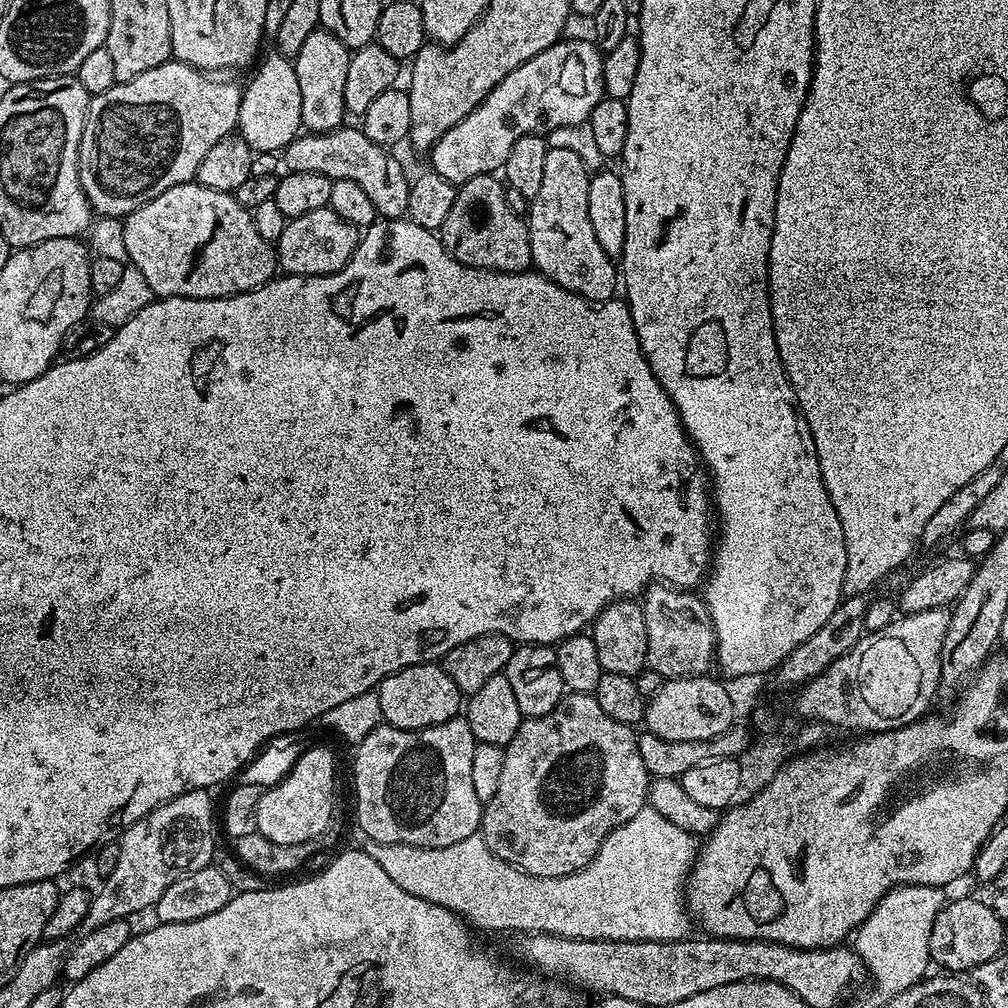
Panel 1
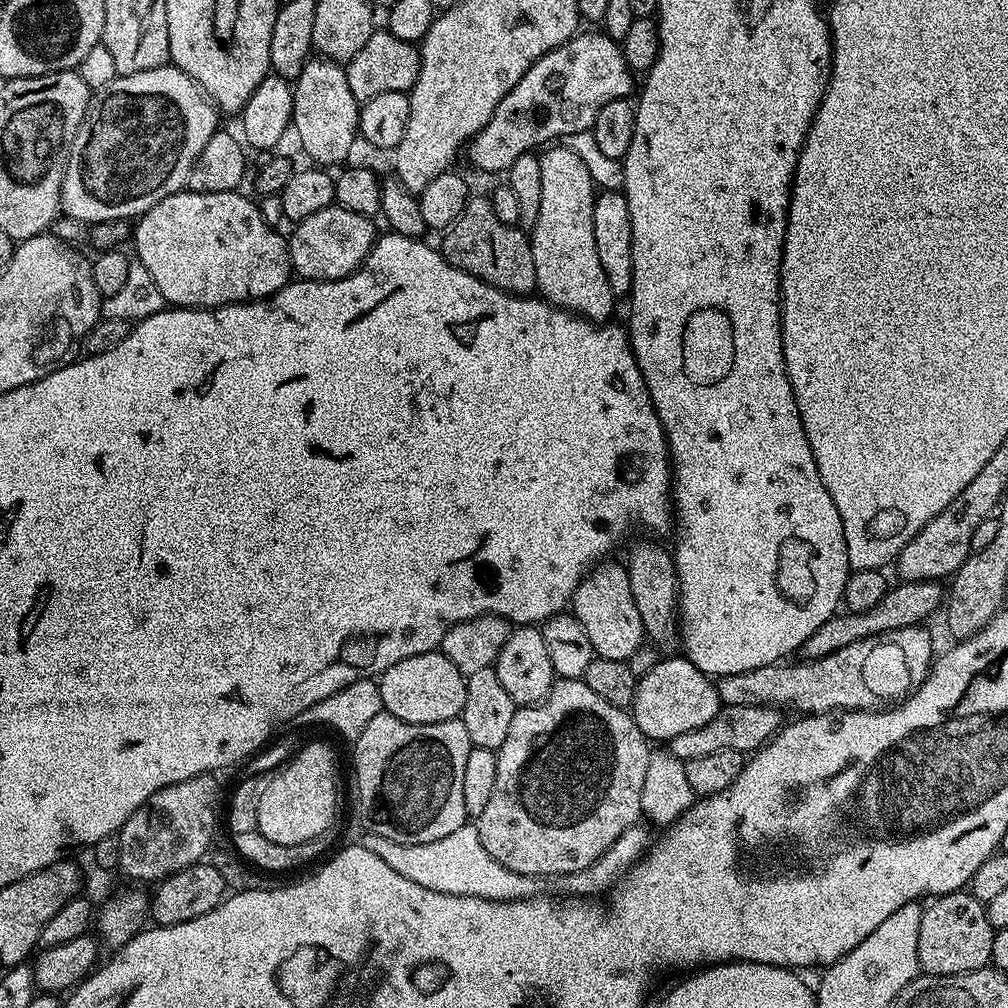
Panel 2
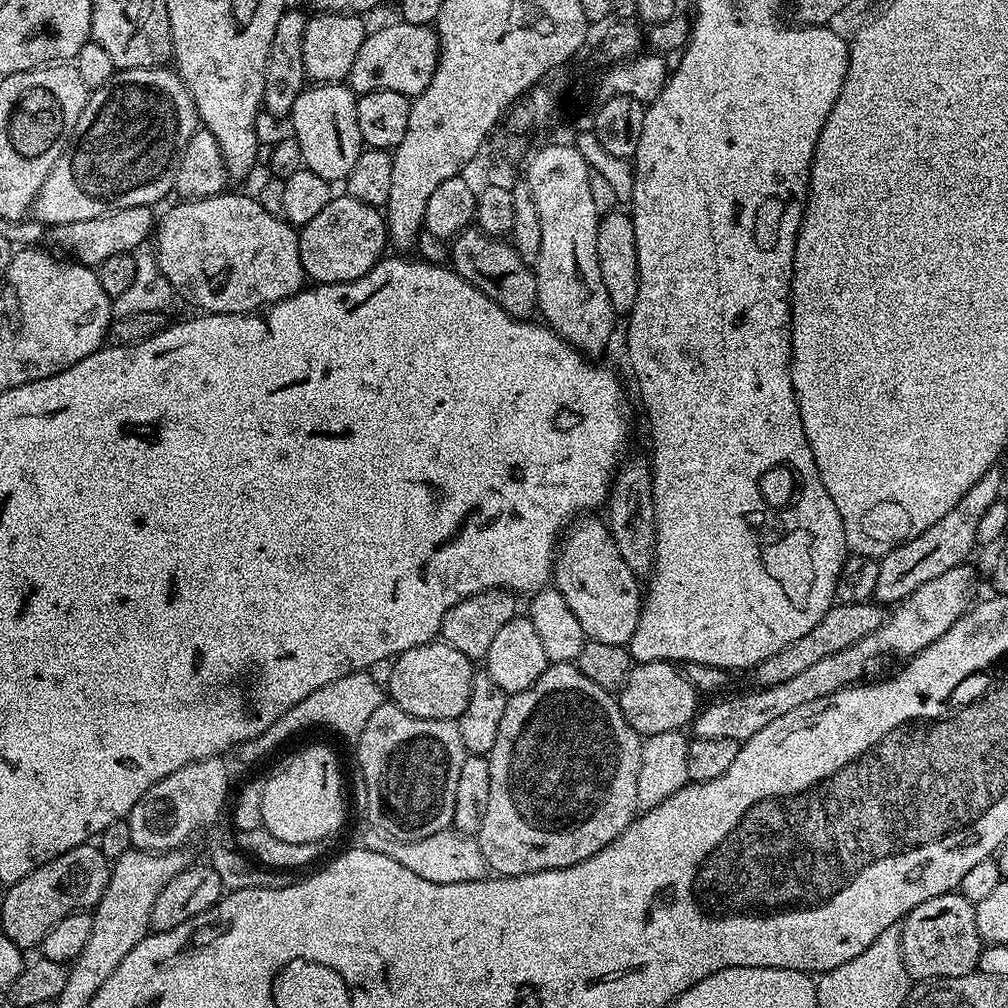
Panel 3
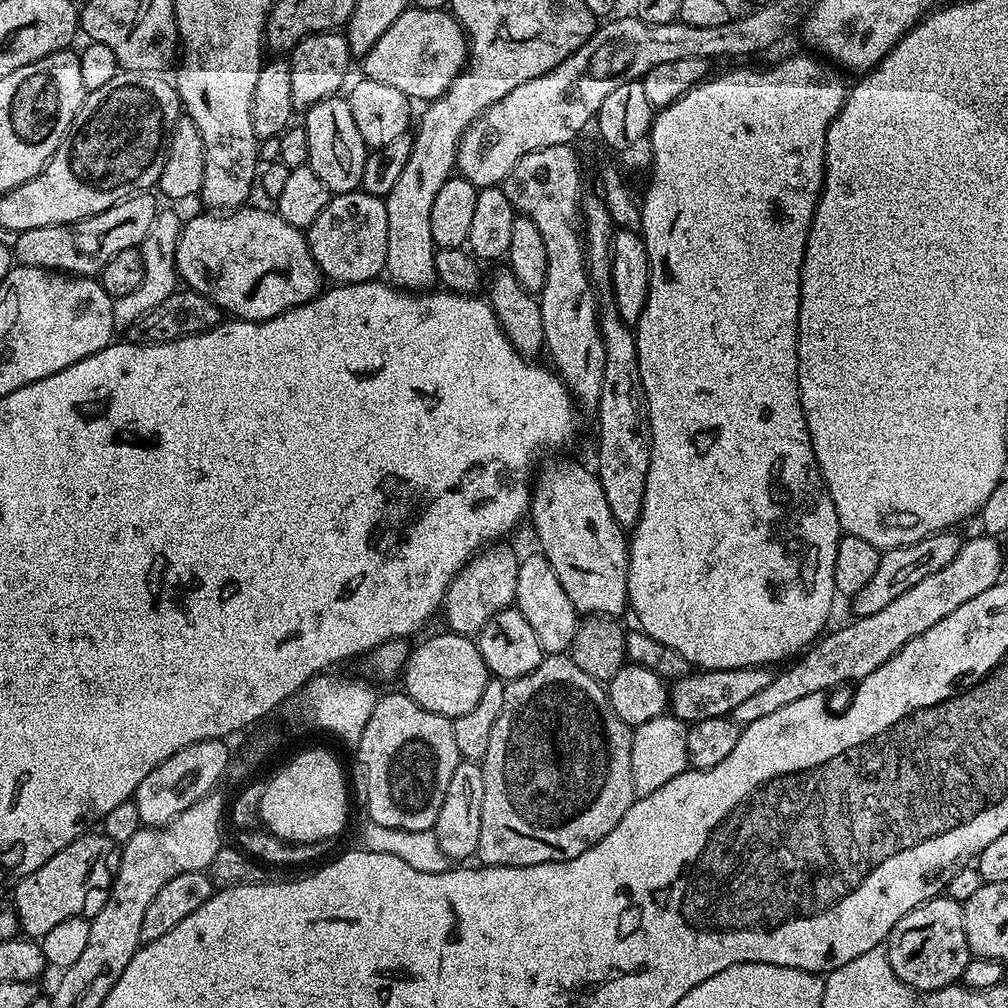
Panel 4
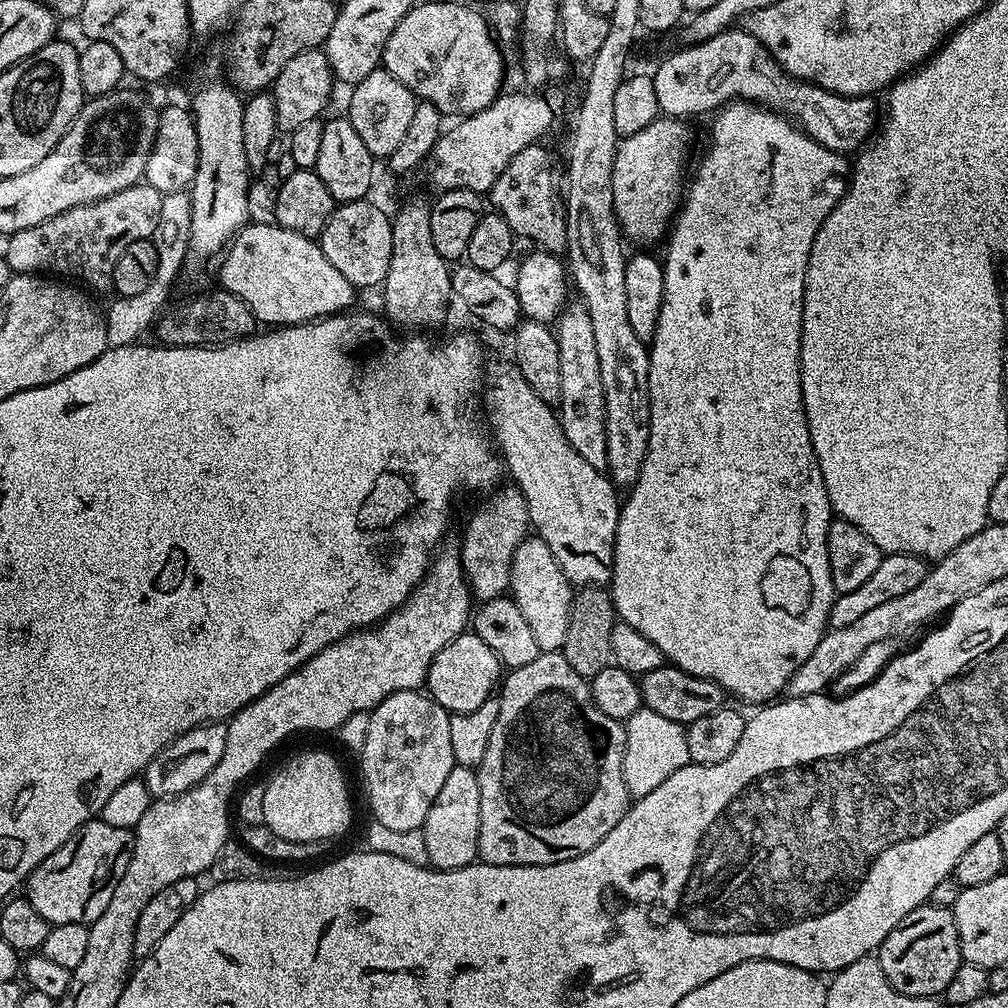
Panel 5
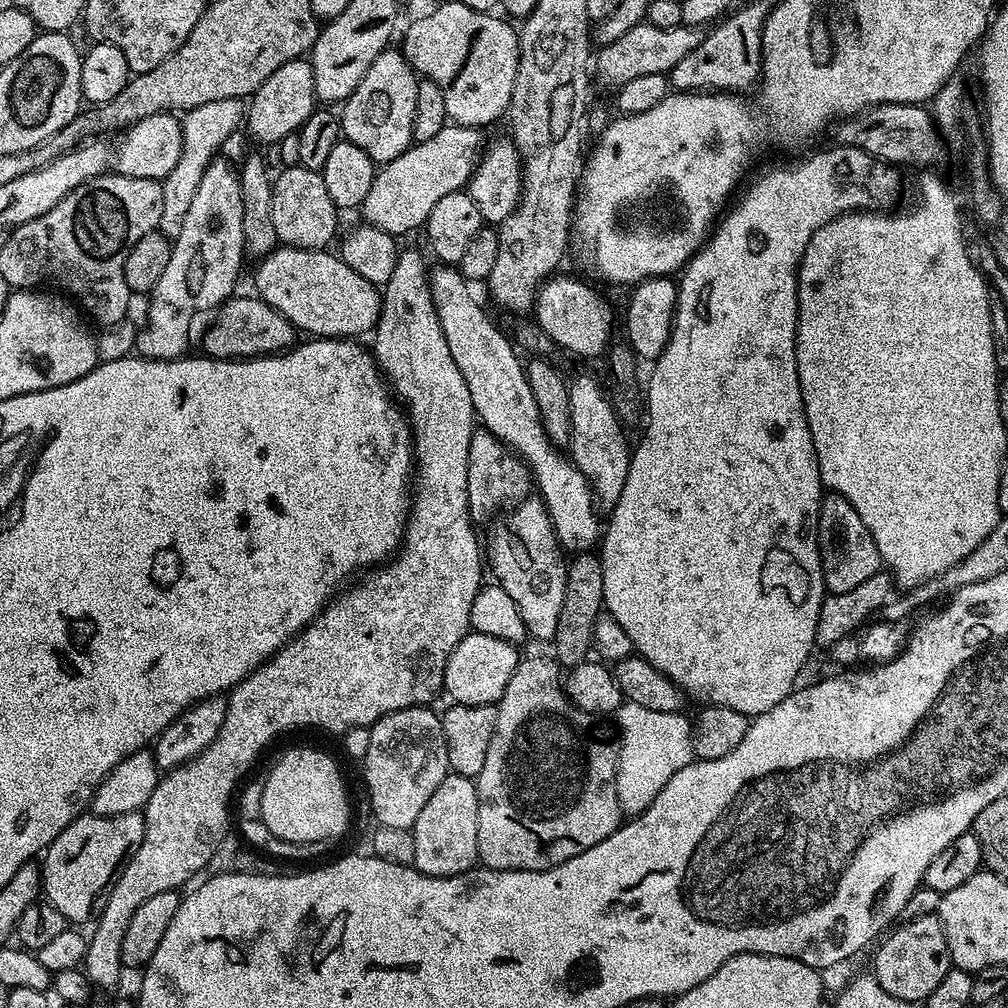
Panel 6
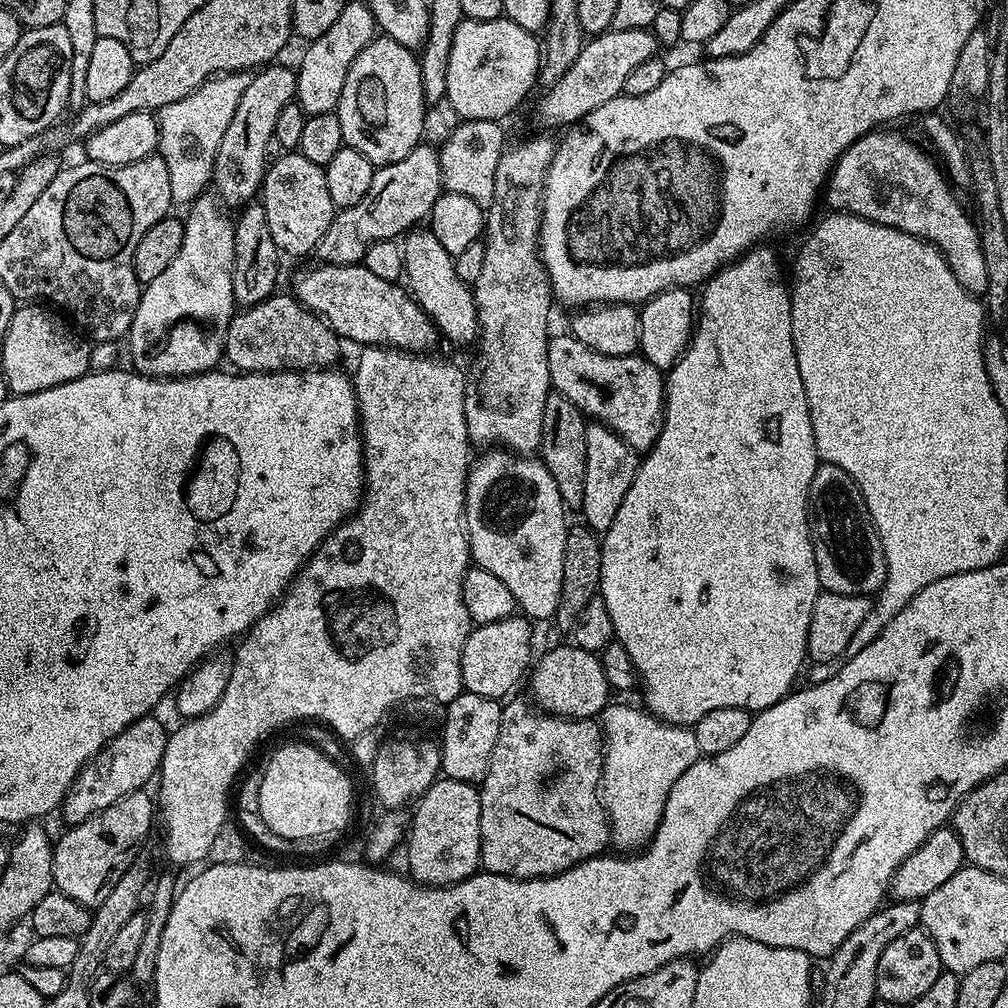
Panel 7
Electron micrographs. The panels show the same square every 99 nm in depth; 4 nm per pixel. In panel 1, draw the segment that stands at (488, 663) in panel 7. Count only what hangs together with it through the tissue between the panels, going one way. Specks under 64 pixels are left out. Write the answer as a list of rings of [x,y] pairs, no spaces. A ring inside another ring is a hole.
[[[436,662],[406,666],[390,674],[378,685],[378,702],[382,702],[383,723],[402,730],[438,726],[457,719],[462,712],[462,694],[458,686],[454,686],[454,678]]]

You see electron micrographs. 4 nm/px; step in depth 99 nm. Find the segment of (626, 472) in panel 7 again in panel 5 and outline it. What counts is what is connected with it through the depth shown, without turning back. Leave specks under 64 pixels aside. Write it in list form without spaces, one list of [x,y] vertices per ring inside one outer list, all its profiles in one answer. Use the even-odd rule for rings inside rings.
[[[572,302],[554,321],[554,331],[558,342],[558,363],[562,369],[562,394],[558,405],[560,425],[570,441],[570,446],[590,462],[590,466],[607,469],[606,462],[606,394],[602,394],[602,370],[598,370],[598,350],[594,343],[594,329],[590,326],[590,314],[583,304]]]

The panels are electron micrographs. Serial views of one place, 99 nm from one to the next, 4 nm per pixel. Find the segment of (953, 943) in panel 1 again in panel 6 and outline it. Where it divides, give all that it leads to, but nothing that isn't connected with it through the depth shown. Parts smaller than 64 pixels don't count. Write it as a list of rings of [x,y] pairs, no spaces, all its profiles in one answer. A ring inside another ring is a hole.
[[[936,914],[904,920],[899,926],[893,927],[879,944],[874,975],[882,990],[886,990],[886,994],[893,1001],[927,1001],[931,992],[937,988],[938,982],[942,982],[949,968],[953,967],[946,934],[942,930],[939,915]]]

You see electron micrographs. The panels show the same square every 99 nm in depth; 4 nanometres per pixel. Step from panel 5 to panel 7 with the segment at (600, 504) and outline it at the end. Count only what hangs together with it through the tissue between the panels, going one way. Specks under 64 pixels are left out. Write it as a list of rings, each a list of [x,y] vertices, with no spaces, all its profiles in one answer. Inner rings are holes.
[[[430,230],[424,232],[409,231],[403,237],[404,275],[408,280],[406,288],[414,297],[420,308],[432,319],[433,325],[440,328],[456,344],[468,344],[477,339],[480,331],[479,319],[476,316],[473,289],[463,284],[456,273],[456,261],[452,255],[442,247],[442,242],[434,238]]]

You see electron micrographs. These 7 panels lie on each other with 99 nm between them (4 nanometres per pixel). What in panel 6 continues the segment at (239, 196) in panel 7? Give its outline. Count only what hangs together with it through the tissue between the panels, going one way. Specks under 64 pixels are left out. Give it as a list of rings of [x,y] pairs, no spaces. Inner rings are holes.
[[[304,58],[291,60],[278,66],[260,89],[252,93],[246,104],[246,128],[248,124],[248,132],[254,139],[275,145],[282,138],[299,133],[317,104],[311,63]]]

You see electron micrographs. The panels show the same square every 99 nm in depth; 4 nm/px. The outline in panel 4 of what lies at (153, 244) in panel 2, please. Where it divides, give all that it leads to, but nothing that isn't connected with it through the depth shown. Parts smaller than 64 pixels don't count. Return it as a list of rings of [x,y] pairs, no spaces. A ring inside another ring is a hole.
[[[241,206],[235,210],[229,211],[227,214],[208,214],[212,216],[192,216],[184,220],[184,228],[180,231],[178,238],[178,250],[176,251],[176,274],[181,281],[184,280],[191,291],[202,294],[207,300],[213,300],[220,309],[222,309],[229,317],[239,318],[241,320],[269,320],[278,314],[282,314],[291,308],[302,306],[306,302],[310,302],[314,297],[319,296],[322,291],[322,277],[320,267],[314,262],[314,258],[308,249],[308,241],[305,233],[299,228],[290,226],[290,222],[286,222],[277,216],[275,211],[264,208],[252,208],[253,206]]]

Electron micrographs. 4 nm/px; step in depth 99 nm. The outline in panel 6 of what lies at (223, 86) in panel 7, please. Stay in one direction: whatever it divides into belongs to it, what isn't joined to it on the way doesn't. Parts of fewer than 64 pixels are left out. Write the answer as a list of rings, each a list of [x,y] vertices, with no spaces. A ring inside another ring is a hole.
[[[219,100],[206,102],[206,106],[198,106],[194,110],[183,113],[180,120],[182,130],[182,154],[178,154],[178,162],[174,170],[162,182],[162,218],[158,231],[163,236],[175,238],[182,234],[182,221],[186,218],[186,210],[190,210],[190,202],[198,191],[198,182],[202,182],[202,174],[206,174],[206,166],[217,159],[224,140],[232,136],[236,127],[241,127],[246,116],[246,108],[240,100]]]

